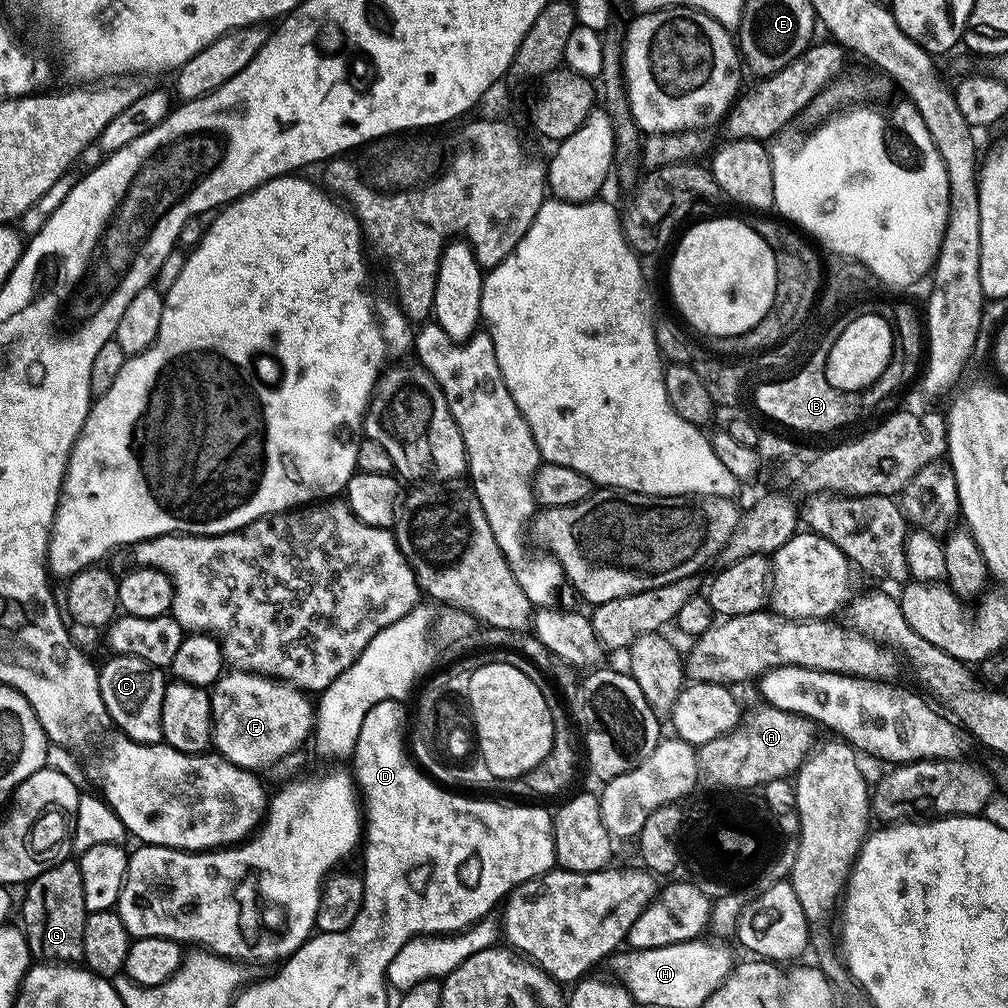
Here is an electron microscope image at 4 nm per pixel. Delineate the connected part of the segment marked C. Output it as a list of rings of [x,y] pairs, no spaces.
[[[109,655],[109,660],[99,665],[100,693],[102,702],[106,702],[106,710],[110,714],[113,724],[120,729],[124,735],[130,737],[139,744],[159,744],[164,739],[162,734],[162,698],[166,687],[165,673],[157,668],[155,664],[146,662],[137,656]]]

